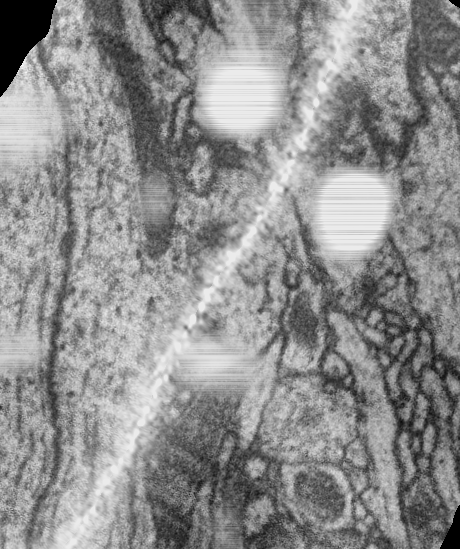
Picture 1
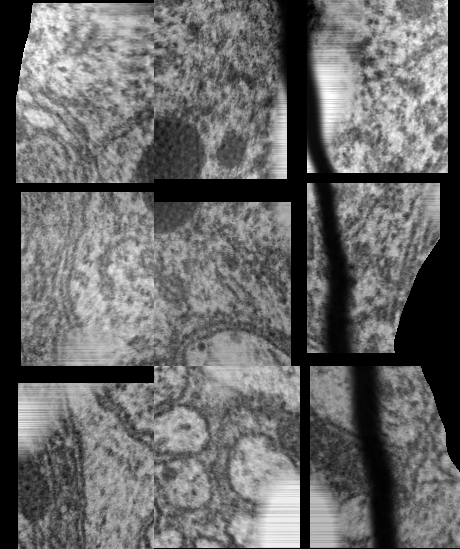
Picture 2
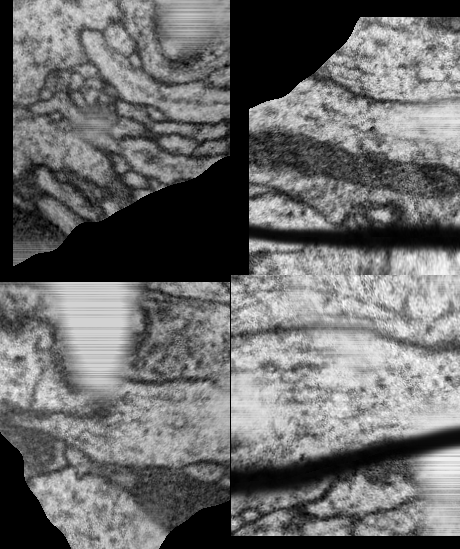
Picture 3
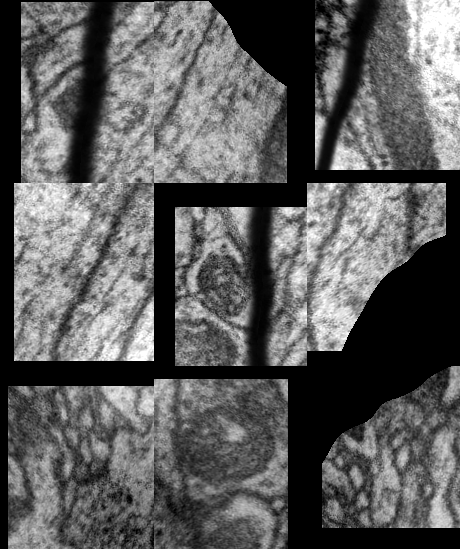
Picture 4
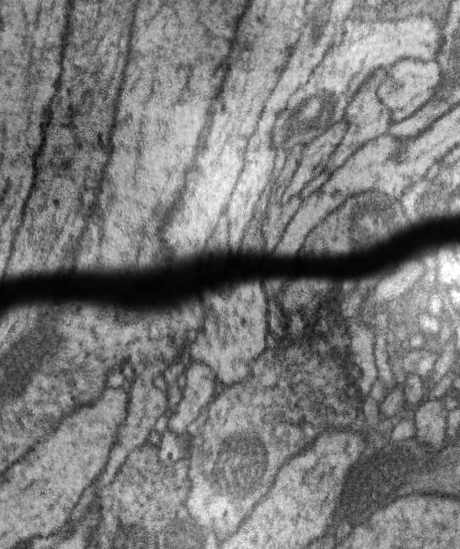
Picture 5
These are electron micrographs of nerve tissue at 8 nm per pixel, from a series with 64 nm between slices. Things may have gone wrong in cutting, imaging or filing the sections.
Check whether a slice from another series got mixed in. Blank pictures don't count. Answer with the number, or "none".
2

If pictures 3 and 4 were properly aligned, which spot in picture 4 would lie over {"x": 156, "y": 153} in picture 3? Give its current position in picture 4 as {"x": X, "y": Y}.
{"x": 390, "y": 480}

